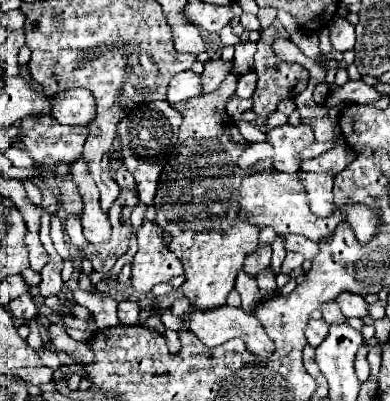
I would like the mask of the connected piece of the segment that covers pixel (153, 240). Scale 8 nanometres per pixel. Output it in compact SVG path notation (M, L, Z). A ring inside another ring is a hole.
M145 221L137 231L139 251L133 259L131 283L137 291L151 291L153 285L169 281L175 275L183 275L183 263L173 257L161 239L161 229Z

